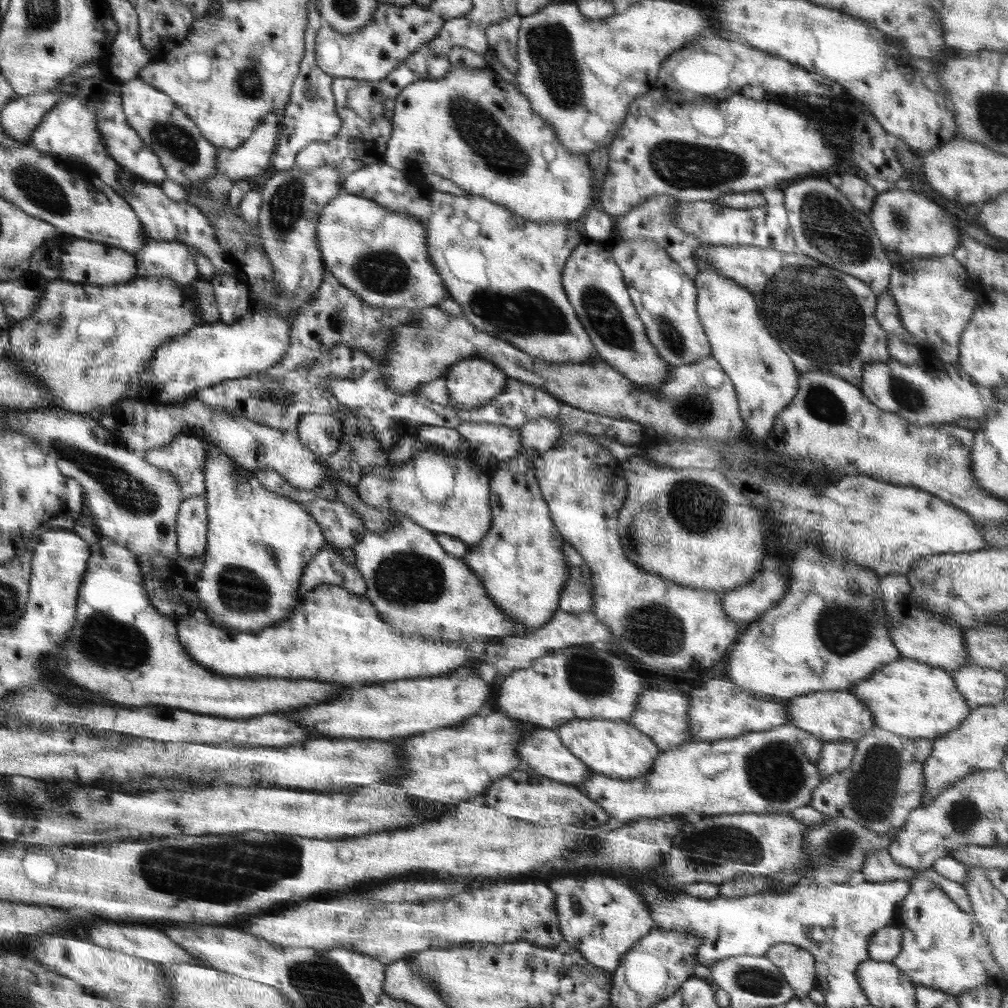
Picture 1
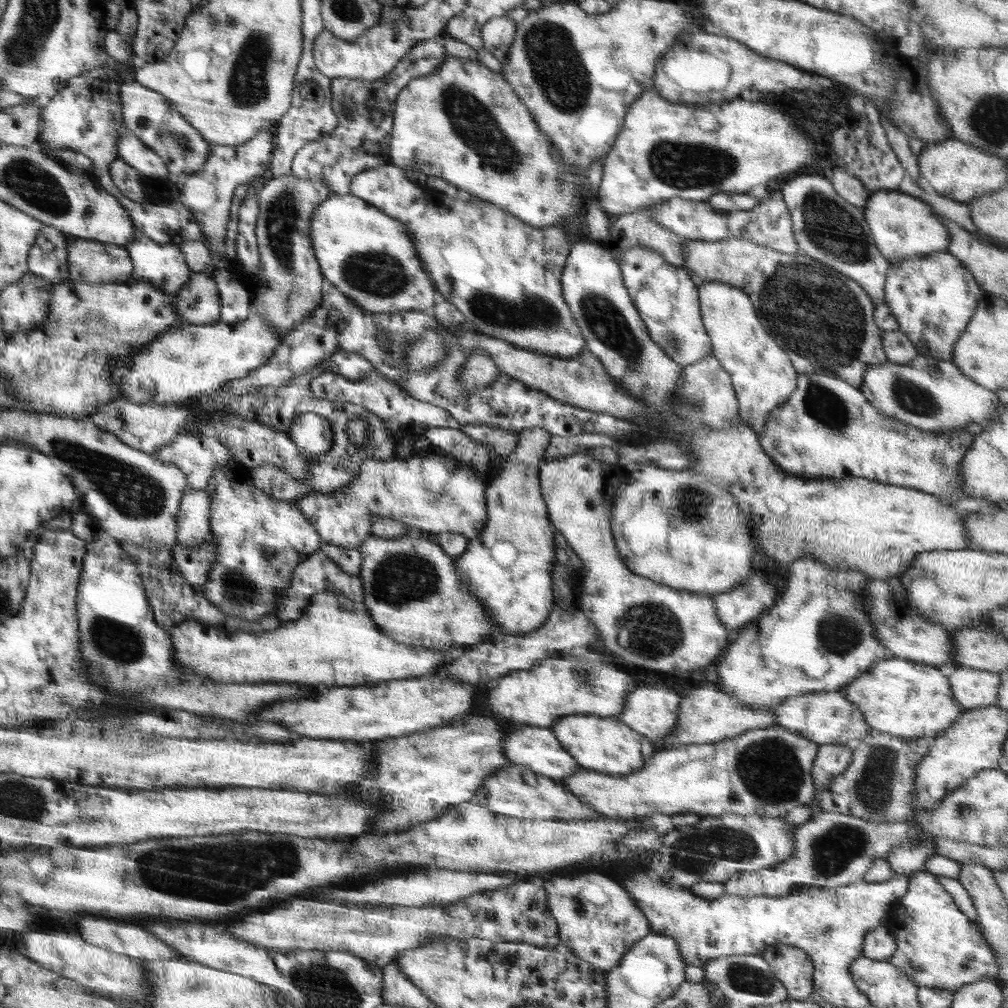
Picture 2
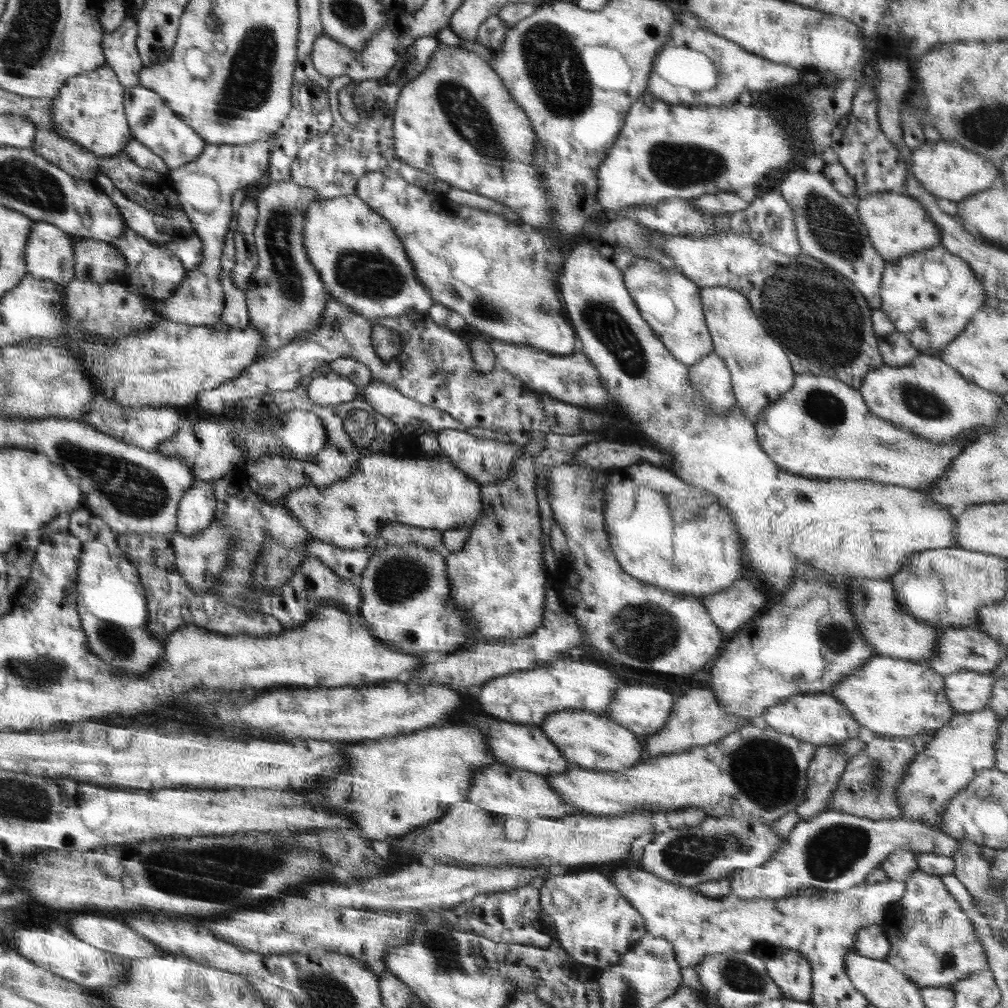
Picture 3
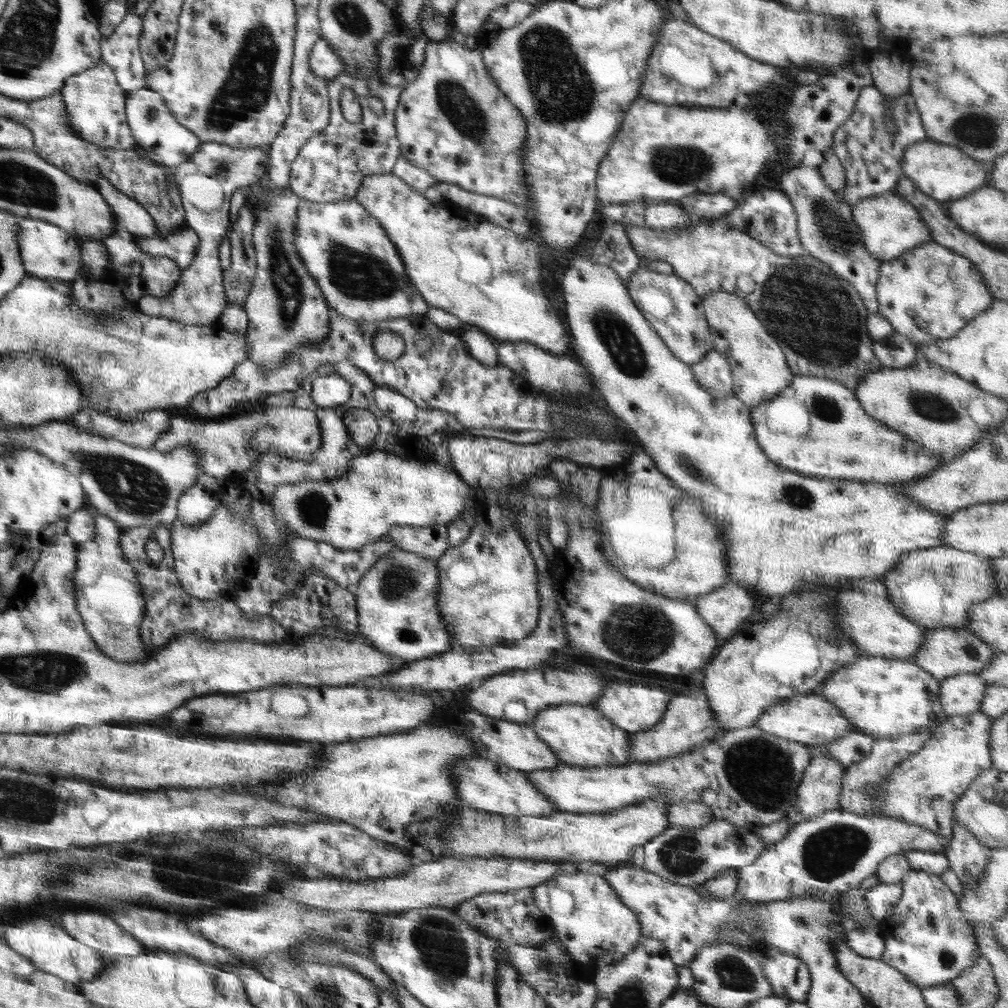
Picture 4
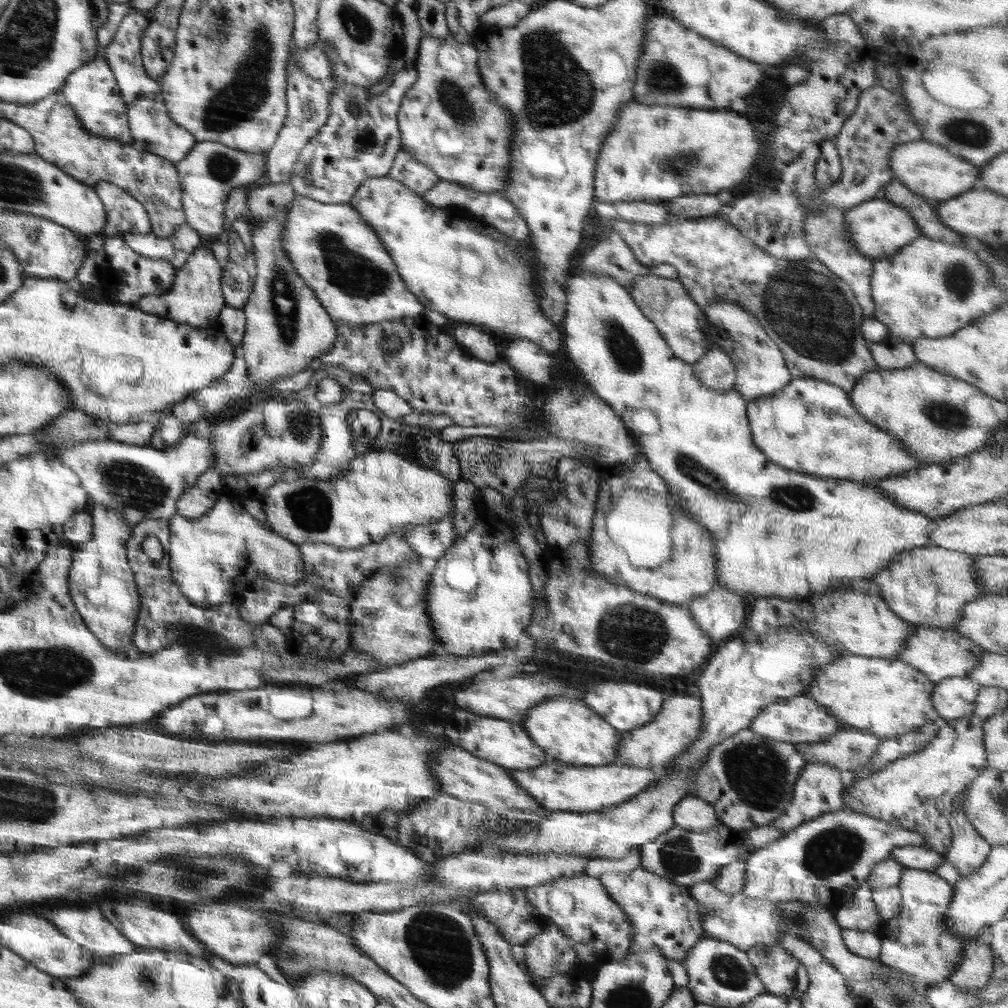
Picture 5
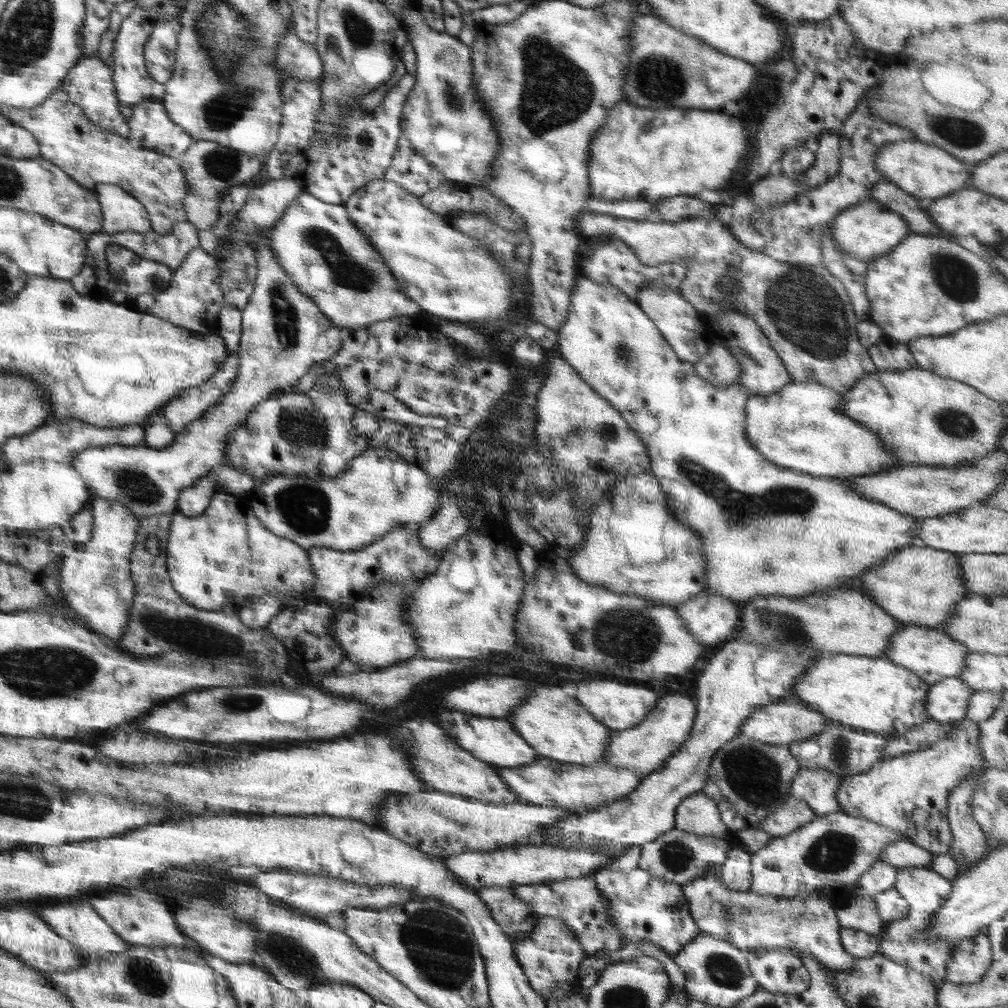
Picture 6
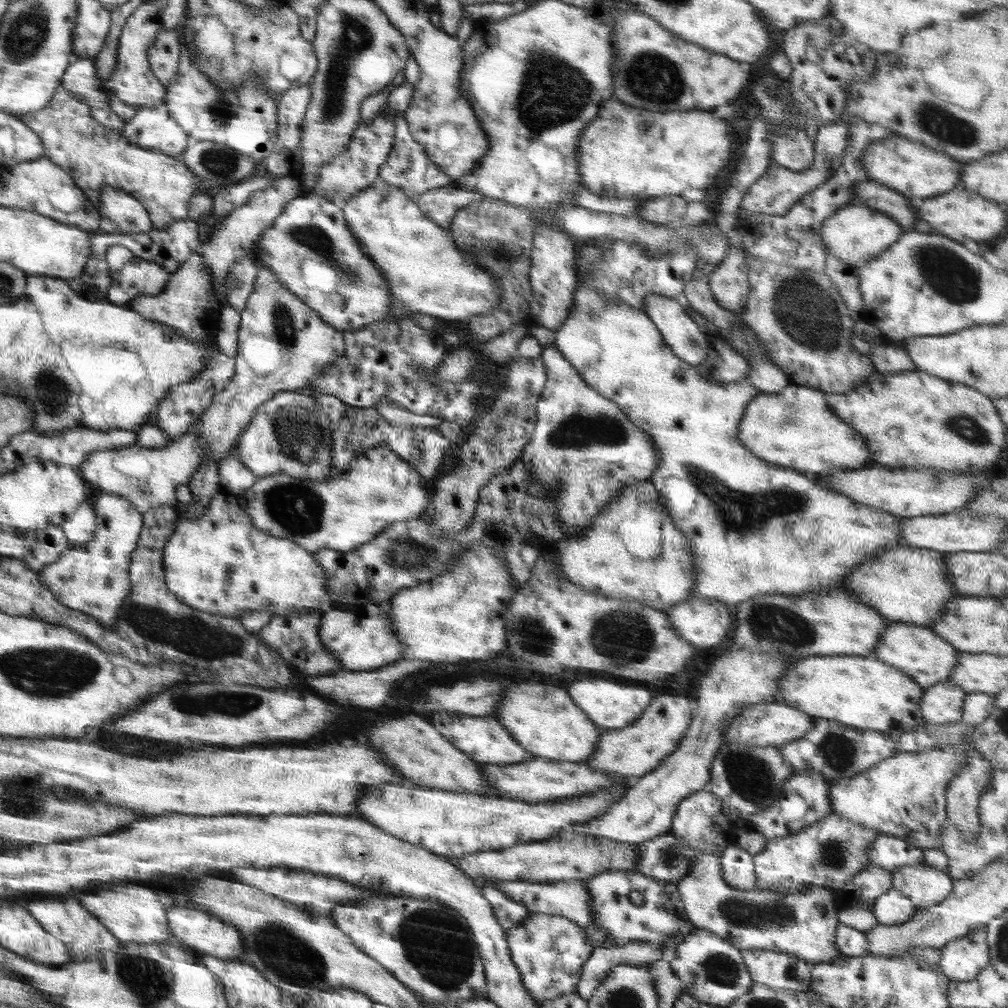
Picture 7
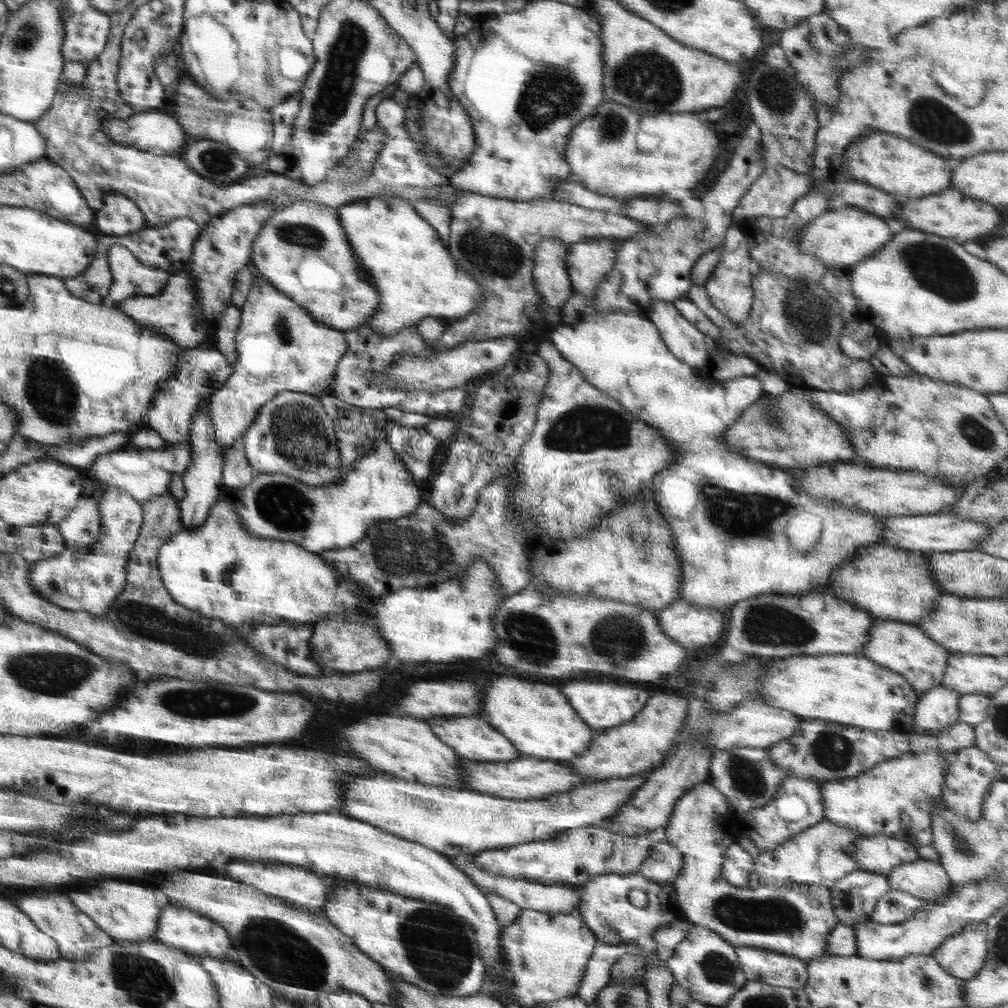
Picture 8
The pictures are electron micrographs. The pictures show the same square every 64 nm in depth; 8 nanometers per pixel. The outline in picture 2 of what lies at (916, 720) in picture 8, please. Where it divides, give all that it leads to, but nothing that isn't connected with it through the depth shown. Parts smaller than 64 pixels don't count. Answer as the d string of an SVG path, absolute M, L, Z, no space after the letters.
M958 666L948 671L948 681L954 699L966 711L996 705L998 702L998 673Z

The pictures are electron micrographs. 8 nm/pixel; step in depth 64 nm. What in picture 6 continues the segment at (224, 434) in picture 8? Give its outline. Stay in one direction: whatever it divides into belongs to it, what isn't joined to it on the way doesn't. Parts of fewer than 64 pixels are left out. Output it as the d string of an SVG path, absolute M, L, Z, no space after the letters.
M270 229L262 231L253 241L256 249L257 277L255 289L248 305L242 310L242 337L239 342L238 356L240 369L238 378L220 399L220 402L204 412L194 422L186 426L186 434L178 435L174 443L161 449L142 445L110 445L106 447L90 447L74 455L71 465L77 469L87 488L92 493L92 499L114 500L124 504L139 520L148 516L158 516L164 512L177 512L177 502L182 488L191 487L200 477L216 470L226 462L226 443L231 432L240 423L246 421L250 411L260 402L270 398L273 390L288 391L292 384L306 375L309 369L318 363L327 362L340 349L340 327L331 324L309 296L305 296L294 283L294 279L284 271L270 247Z

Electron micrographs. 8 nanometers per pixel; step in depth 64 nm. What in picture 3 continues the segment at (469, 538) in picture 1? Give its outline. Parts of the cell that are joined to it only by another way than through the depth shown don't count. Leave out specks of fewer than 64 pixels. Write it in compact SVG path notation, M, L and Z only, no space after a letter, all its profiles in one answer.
M368 454L356 462L356 470L346 480L334 482L330 486L300 486L292 488L282 496L279 504L288 505L292 515L300 525L312 535L313 539L343 549L359 549L371 544L378 537L380 525L384 523L402 523L418 528L431 528L445 531L458 526L472 529L482 515L481 487L472 481L464 471L456 468L448 457L392 457L384 454Z

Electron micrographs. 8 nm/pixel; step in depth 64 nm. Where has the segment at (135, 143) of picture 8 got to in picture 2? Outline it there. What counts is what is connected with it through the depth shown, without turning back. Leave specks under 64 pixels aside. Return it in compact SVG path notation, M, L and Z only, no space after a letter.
M135 80L122 82L121 92L125 127L164 160L170 173L167 179L172 181L178 174L202 170L206 158L210 156L211 143L204 140L200 132L188 123L188 119L184 119L176 109L170 107L169 101L155 89Z

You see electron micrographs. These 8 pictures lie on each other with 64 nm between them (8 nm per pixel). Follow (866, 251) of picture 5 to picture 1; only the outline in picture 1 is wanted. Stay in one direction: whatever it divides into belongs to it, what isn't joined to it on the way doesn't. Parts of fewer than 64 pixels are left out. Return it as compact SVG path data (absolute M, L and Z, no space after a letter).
M881 189L876 198L868 217L884 253L894 265L903 261L903 256L951 255L952 250L960 244L958 222L946 215L944 209L930 197L924 199L906 190Z

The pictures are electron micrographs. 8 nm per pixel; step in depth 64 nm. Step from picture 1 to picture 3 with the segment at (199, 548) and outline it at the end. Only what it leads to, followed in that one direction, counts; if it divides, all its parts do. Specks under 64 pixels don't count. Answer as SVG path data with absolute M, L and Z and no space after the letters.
M212 480L194 481L178 504L177 530L184 536L196 536L204 532L215 518L216 503Z

